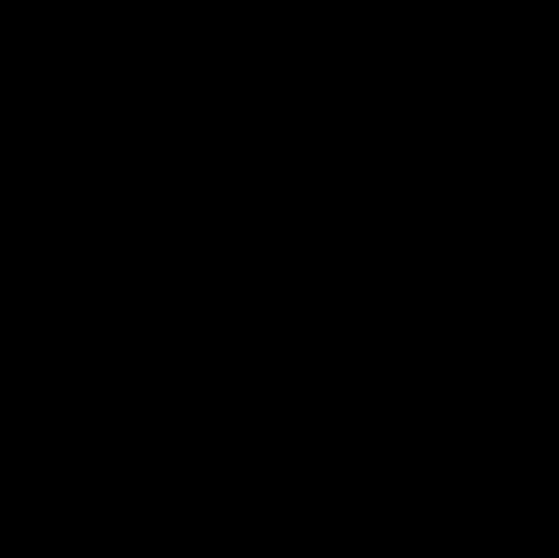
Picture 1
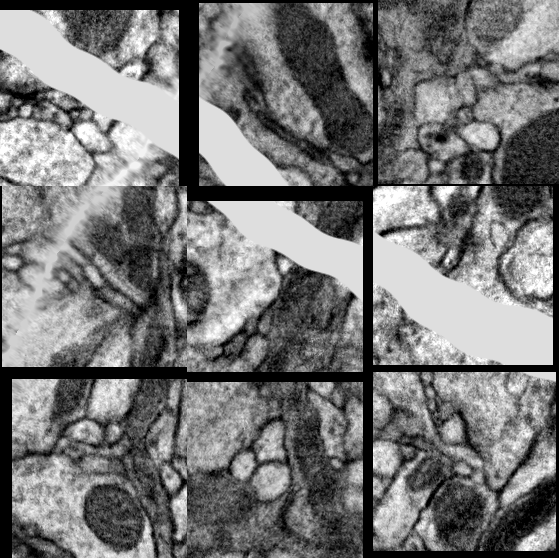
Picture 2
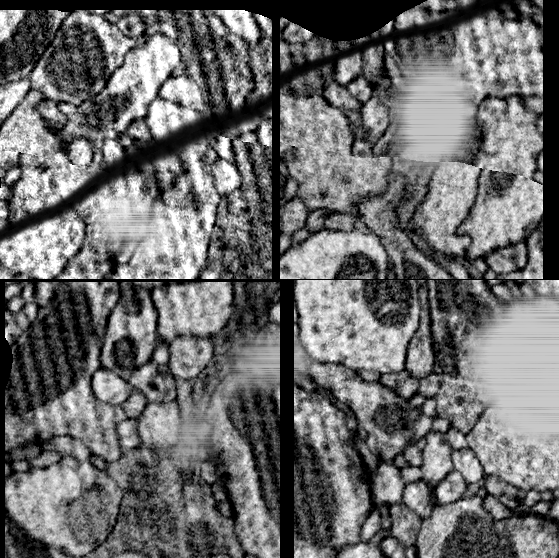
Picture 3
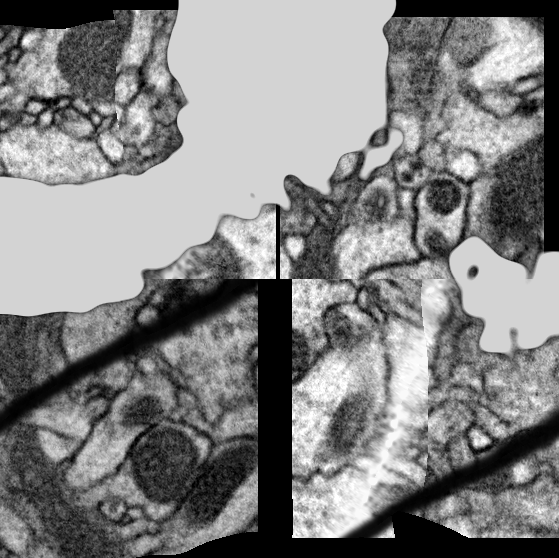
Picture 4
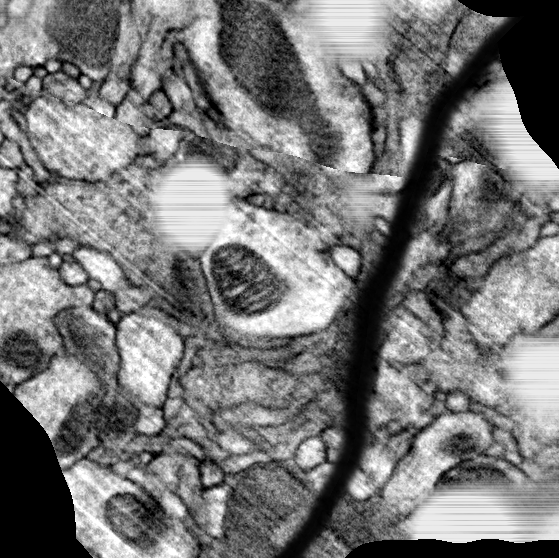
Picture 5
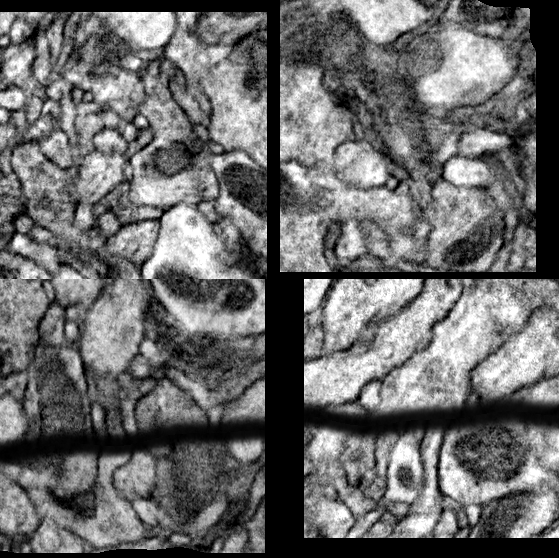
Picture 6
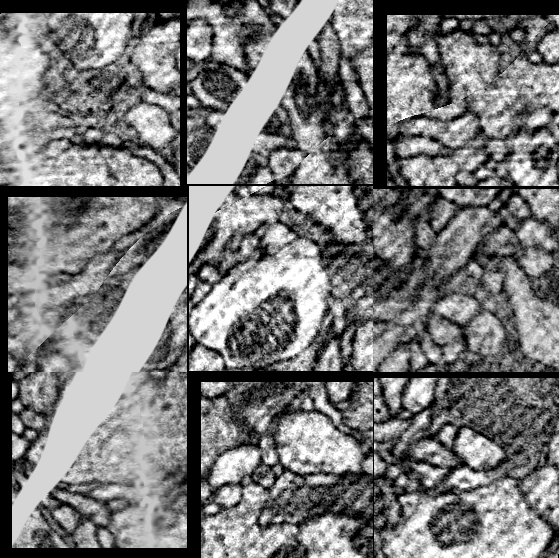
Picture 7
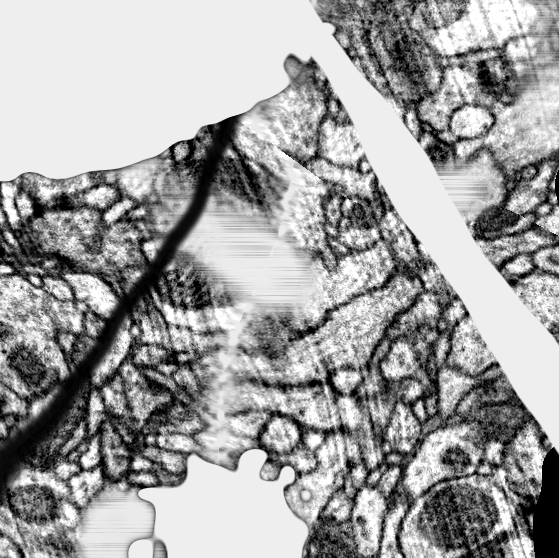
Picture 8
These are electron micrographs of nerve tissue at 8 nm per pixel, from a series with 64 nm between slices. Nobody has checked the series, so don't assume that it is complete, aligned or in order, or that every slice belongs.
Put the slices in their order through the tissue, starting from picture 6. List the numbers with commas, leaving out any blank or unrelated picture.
6, 8, 7, 5, 4, 3, 2

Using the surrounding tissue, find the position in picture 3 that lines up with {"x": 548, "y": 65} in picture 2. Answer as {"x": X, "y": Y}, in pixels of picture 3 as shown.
{"x": 35, "y": 460}

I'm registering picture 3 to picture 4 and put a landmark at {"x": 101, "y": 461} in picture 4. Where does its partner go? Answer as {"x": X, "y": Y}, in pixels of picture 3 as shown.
{"x": 140, "y": 71}

